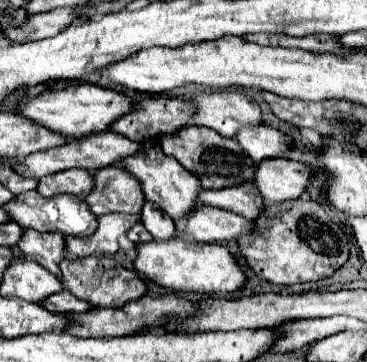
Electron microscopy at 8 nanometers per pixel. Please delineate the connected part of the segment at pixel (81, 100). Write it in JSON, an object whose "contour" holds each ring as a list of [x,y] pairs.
{"contour":[[[77,84],[77,86],[67,86],[63,90],[57,90],[57,92],[45,92],[33,100],[25,100],[19,114],[25,118],[33,118],[33,122],[37,122],[39,126],[59,132],[67,136],[69,140],[79,140],[89,134],[107,132],[109,126],[117,118],[135,110],[135,104],[137,104],[135,100],[131,100],[129,96],[117,90],[109,90],[109,88],[101,88],[93,84]]]}

